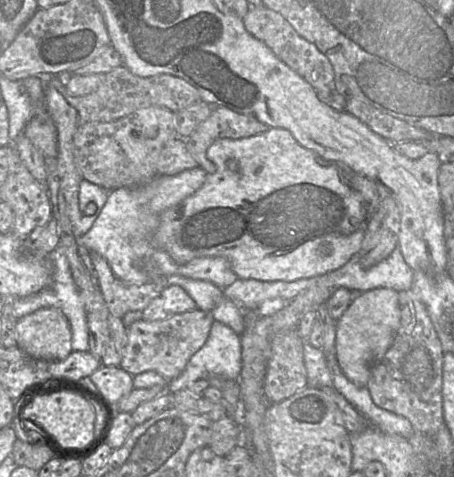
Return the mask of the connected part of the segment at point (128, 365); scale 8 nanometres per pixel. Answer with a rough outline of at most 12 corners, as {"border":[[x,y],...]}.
{"border":[[199,309],[126,327],[119,367],[183,372],[214,321]]}

